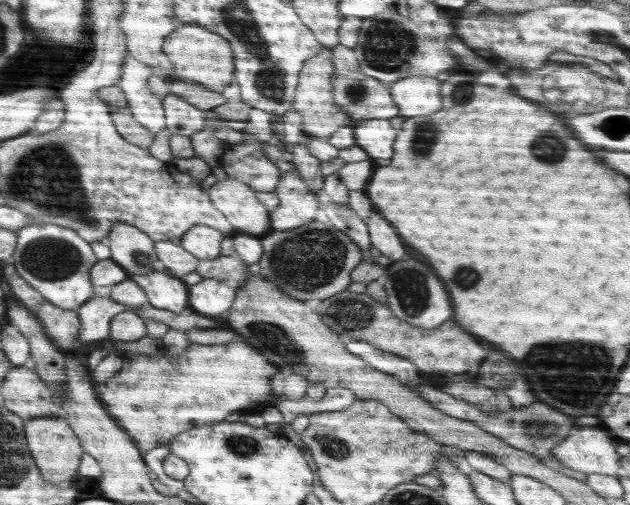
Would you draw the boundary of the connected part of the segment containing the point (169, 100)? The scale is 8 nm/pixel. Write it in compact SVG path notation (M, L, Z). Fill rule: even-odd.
M166 95L162 103L166 113L166 128L171 135L194 135L204 127L206 111L200 111L190 103L184 103L184 99L180 99L178 95Z

